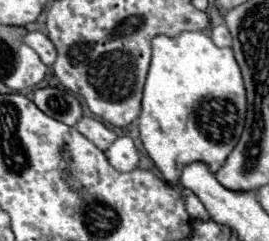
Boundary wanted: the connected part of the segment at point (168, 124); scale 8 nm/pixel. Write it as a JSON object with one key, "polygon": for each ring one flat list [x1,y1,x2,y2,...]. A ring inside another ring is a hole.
{"polygon":[[186,31,178,37,154,37,152,41,152,63,148,69,146,85,144,85,144,99,142,99,142,113,138,117,140,139,144,149,148,151,150,159,162,173,164,181,172,187,178,187,184,201,186,211,192,219,208,219,208,211,204,209,202,201,190,191,180,185,180,173,186,165,194,161,202,161,208,165,212,173,216,173,234,145,238,143,244,127,246,115,246,91,242,85,242,75,238,63,234,61,234,53,230,47,216,47,212,39,202,31]]}

